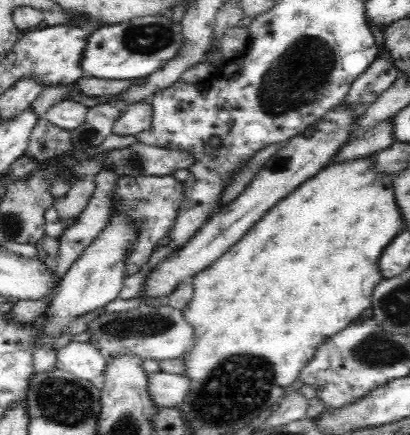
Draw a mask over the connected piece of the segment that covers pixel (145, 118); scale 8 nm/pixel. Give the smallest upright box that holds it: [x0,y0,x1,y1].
[112,101,152,136]

